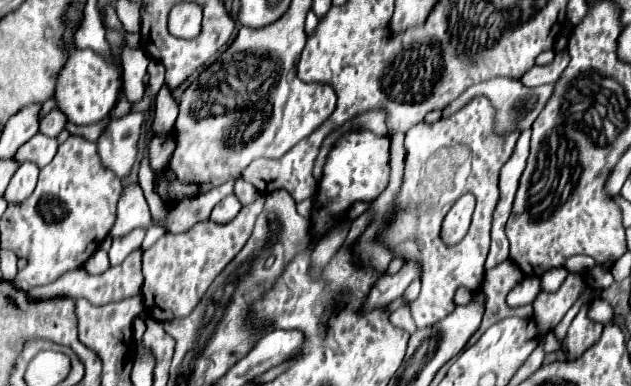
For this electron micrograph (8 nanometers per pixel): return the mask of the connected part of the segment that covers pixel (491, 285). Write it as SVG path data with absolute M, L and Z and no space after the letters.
M506 260L502 264L498 264L496 268L488 270L486 272L486 278L482 282L482 290L486 294L486 312L484 312L484 320L482 320L482 326L480 330L474 334L468 341L466 347L475 344L480 338L480 334L490 328L492 324L496 324L498 320L504 320L506 316L520 316L520 318L526 318L526 316L532 316L532 306L522 306L522 308L510 308L506 304L506 294L518 284L522 282L524 274L522 270L512 262L512 260Z

